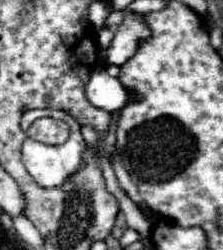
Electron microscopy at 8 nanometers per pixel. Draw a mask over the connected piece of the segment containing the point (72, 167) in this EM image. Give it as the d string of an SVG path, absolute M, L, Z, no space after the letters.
M31 109L27 113L23 113L21 117L21 129L27 131L31 127L31 123L39 117L55 117L55 119L63 119L69 127L71 127L71 135L67 139L67 143L63 145L45 145L45 143L39 143L39 141L33 141L33 139L25 139L23 141L23 165L27 167L29 175L35 179L37 185L45 187L45 189L55 189L55 187L61 187L71 175L75 175L81 167L81 153L85 151L85 141L81 137L81 131L79 131L79 123L65 111L59 111L59 109Z

